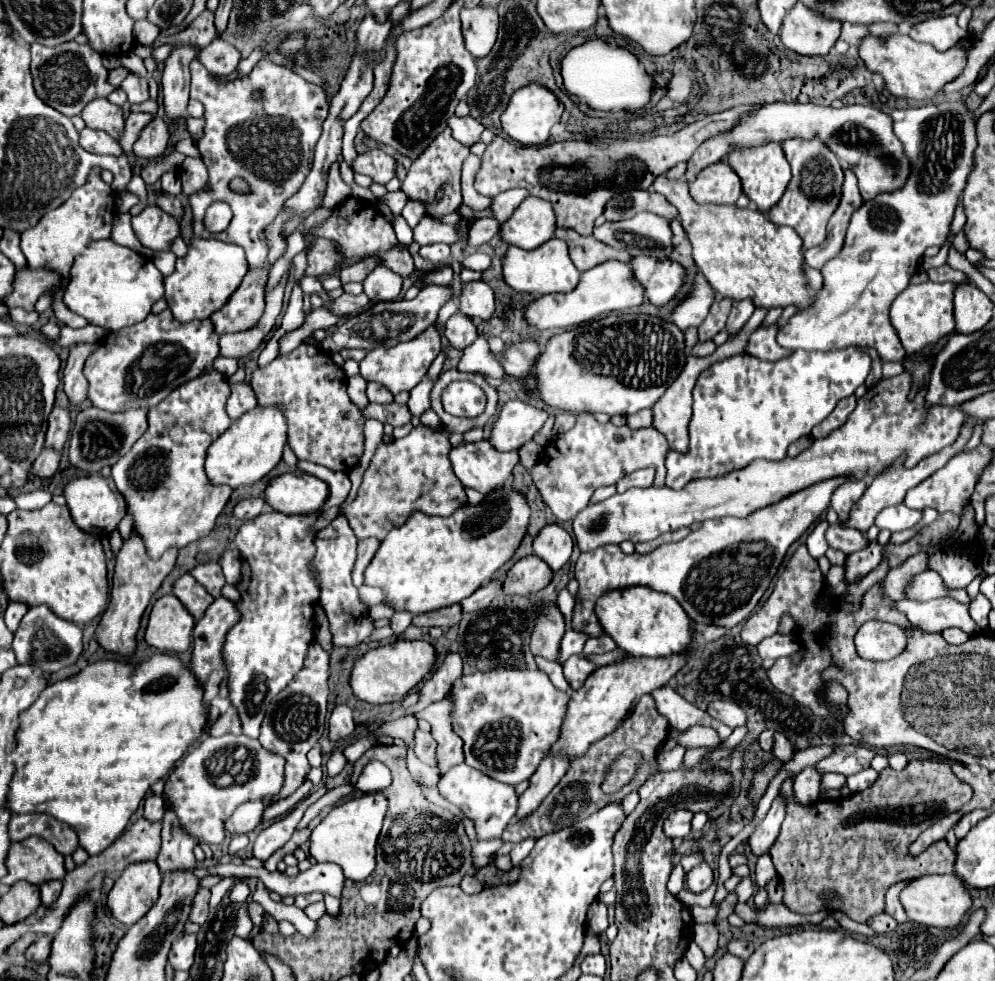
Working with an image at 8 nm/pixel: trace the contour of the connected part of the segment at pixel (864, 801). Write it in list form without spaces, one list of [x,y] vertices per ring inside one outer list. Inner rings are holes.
[[[910,760],[902,772],[886,768],[880,772],[880,778],[868,790],[860,794],[850,794],[848,798],[838,800],[818,800],[810,806],[802,806],[794,798],[794,780],[786,778],[778,796],[788,800],[786,820],[780,836],[772,846],[772,862],[784,884],[782,902],[798,914],[814,914],[824,908],[844,912],[856,922],[866,922],[870,916],[876,916],[884,910],[884,894],[896,882],[914,880],[924,874],[950,874],[954,866],[954,852],[946,840],[934,842],[928,850],[910,856],[910,844],[932,824],[938,812],[960,808],[972,798],[972,788],[964,784],[950,770],[950,764],[938,760]],[[832,894],[834,898],[826,902],[822,896]]]

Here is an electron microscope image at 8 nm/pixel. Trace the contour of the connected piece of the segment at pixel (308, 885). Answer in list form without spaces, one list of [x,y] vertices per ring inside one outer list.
[[[219,863],[208,868],[209,875],[219,876],[258,876],[264,886],[272,892],[278,892],[282,898],[286,896],[298,896],[306,892],[340,892],[344,874],[336,864],[312,864],[308,870],[296,874],[296,876],[286,876],[282,872],[268,872],[265,867],[253,868],[245,864],[236,865],[234,863]]]

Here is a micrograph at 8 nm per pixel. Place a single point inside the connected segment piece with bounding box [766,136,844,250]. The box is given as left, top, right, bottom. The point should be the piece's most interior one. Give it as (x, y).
(812, 196)

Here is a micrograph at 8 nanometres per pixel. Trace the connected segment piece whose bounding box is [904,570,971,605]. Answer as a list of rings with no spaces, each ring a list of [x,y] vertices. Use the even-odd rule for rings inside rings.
[[[924,570],[910,578],[910,584],[906,586],[906,598],[914,602],[924,602],[932,598],[951,597],[963,604],[970,604],[970,598],[965,589],[948,590],[942,584],[942,578],[936,576],[934,570]]]

